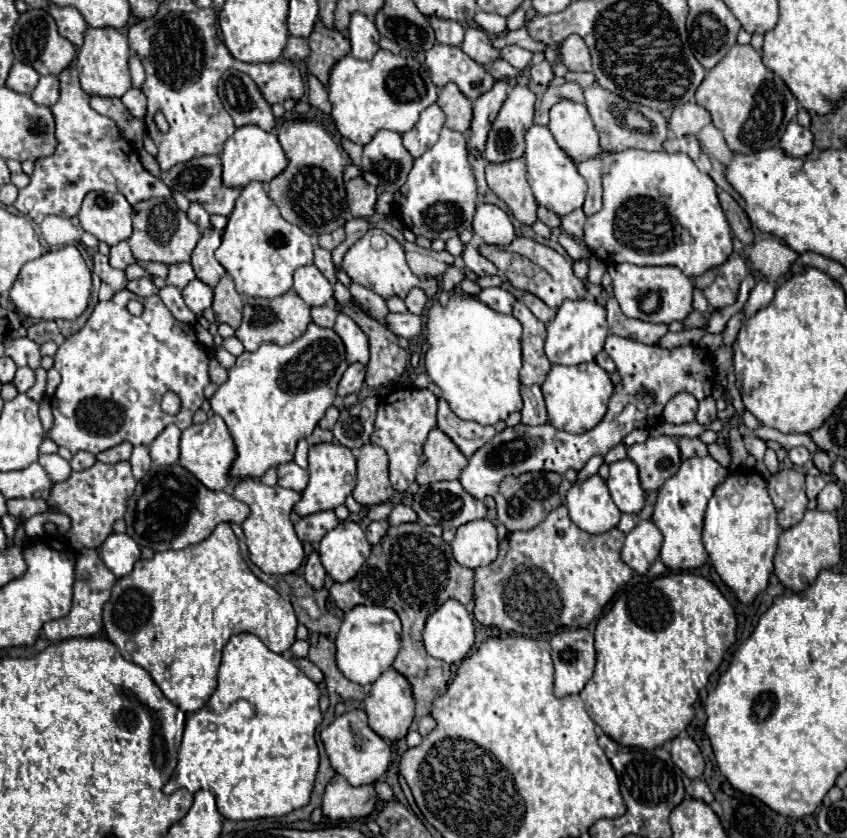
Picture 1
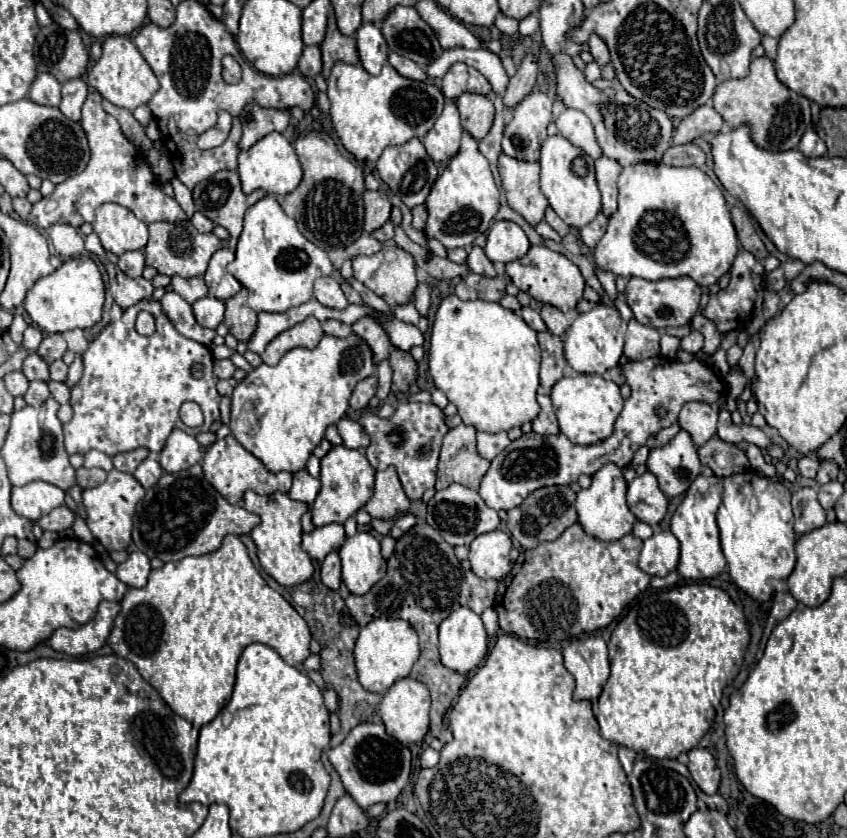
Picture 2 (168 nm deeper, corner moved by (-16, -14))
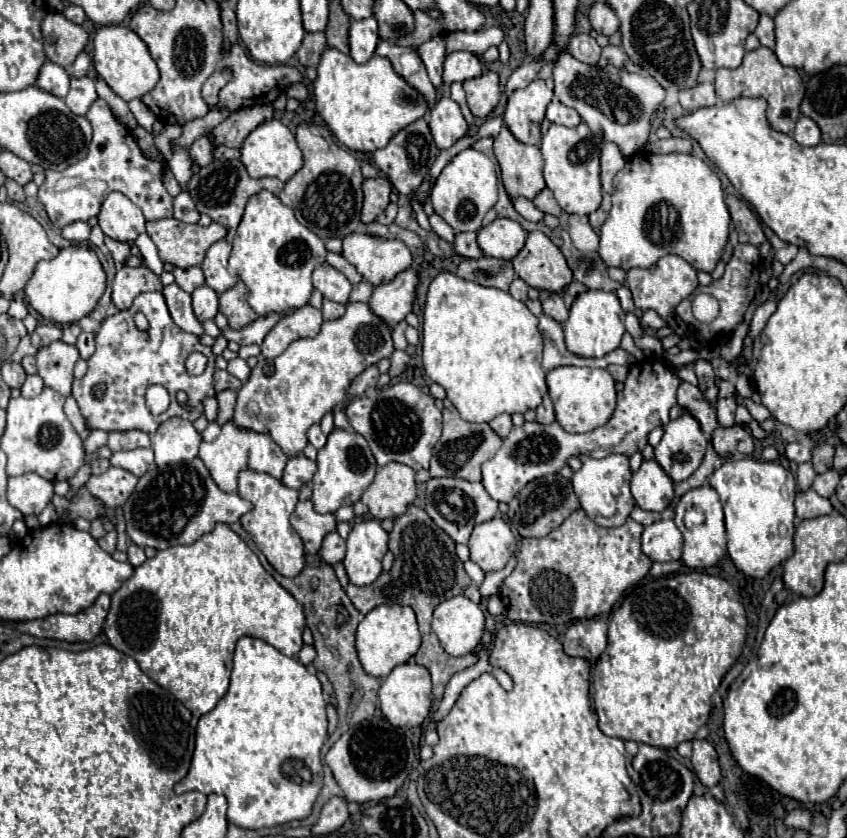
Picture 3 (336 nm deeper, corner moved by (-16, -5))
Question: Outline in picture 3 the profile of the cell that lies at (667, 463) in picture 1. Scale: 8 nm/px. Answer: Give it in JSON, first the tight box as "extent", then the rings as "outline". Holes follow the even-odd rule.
{"extent":[654,413,708,483],"outline":[[[684,413],[664,427],[662,441],[654,447],[654,459],[674,483],[680,483],[698,469],[706,445],[708,441],[698,421]]]}

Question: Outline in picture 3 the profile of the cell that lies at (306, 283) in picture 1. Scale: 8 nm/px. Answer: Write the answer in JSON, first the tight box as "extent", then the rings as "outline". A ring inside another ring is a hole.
{"extent":[314,263,352,303],"outline":[[[322,263],[314,269],[314,287],[326,297],[326,299],[332,299],[336,303],[348,303],[348,295],[352,291],[352,285],[350,281],[340,273],[336,271],[332,265],[328,263]]]}

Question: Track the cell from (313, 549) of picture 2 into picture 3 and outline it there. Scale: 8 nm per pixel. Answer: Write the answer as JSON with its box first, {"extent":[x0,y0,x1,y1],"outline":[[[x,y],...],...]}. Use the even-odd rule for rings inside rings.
{"extent":[290,501,336,553],"outline":[[[300,501],[290,521],[292,521],[292,527],[298,531],[298,535],[302,537],[304,549],[308,553],[318,553],[324,537],[336,529],[336,517],[332,513],[326,513],[326,515],[316,513],[310,501]]]}

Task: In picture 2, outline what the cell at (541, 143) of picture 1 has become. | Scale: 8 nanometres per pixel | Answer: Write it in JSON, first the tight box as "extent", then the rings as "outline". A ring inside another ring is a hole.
{"extent":[540,134,602,228],"outline":[[[556,134],[546,138],[546,142],[542,144],[540,166],[540,188],[554,212],[570,228],[584,228],[586,224],[590,224],[602,208],[600,190],[594,178],[594,160],[588,158],[588,154],[584,154],[580,148],[572,146],[572,142],[568,142],[564,136]]]}

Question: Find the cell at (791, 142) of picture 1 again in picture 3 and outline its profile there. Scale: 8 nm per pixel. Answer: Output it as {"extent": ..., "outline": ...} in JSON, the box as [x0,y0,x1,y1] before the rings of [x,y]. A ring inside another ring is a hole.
{"extent":[794,117,822,147],"outline":[[[800,117],[798,119],[796,129],[794,129],[794,139],[804,147],[812,147],[812,145],[818,145],[822,141],[820,139],[820,129],[810,117]]]}

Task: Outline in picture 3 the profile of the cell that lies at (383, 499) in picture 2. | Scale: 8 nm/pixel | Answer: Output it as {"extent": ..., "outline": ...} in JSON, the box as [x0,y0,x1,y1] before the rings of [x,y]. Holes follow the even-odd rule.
{"extent":[362,463,416,519],"outline":[[[388,463],[378,469],[372,485],[364,491],[362,503],[376,519],[400,517],[416,499],[414,471],[400,463]]]}

